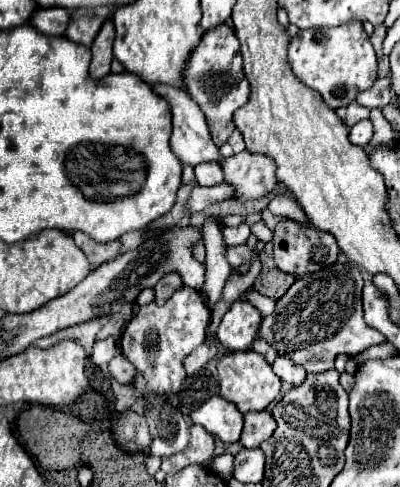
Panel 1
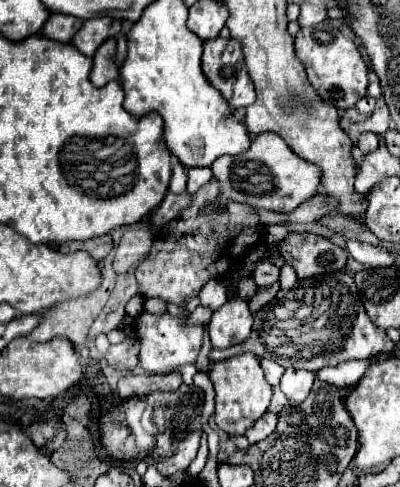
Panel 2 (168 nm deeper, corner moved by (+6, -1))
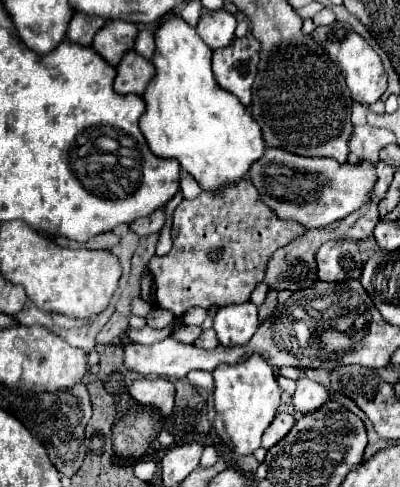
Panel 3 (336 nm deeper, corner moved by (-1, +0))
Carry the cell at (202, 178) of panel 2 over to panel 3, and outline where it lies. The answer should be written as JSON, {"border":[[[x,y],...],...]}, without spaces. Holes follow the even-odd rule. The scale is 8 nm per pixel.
{"border":[[[186,174],[182,180],[180,180],[180,190],[184,192],[184,198],[196,198],[200,192],[202,192],[202,186],[198,184],[198,180],[190,174]]]}

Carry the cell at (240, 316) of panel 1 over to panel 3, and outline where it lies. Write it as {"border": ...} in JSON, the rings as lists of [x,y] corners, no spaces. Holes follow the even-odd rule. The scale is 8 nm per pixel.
{"border":[[[252,302],[222,306],[214,316],[214,330],[222,346],[244,346],[258,328],[258,308]]]}

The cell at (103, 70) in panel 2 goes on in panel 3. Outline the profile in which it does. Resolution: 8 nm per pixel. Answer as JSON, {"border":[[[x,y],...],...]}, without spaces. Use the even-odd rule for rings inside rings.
{"border":[[[128,50],[116,66],[114,90],[118,94],[138,94],[138,96],[142,96],[148,78],[152,78],[150,60],[138,56],[134,50]]]}

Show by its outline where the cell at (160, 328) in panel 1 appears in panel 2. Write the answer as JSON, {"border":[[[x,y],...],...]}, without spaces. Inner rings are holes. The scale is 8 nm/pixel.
{"border":[[[143,313],[137,317],[137,337],[141,343],[141,369],[147,373],[171,373],[181,363],[195,363],[201,345],[203,345],[203,327],[183,327],[183,317],[173,317],[169,313],[165,315],[151,315]]]}

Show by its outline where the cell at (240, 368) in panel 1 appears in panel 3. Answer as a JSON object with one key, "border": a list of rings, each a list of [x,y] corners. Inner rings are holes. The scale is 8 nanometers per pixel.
{"border":[[[252,354],[240,364],[220,364],[214,374],[214,408],[222,418],[236,454],[252,454],[260,446],[260,438],[280,406],[280,386],[272,366],[260,356]]]}

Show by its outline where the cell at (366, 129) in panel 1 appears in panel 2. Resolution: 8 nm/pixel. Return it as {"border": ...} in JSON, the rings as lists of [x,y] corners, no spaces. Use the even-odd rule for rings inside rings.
{"border":[[[363,133],[357,147],[359,147],[359,151],[363,155],[367,155],[367,153],[371,153],[371,151],[375,151],[379,147],[379,137],[375,133]]]}

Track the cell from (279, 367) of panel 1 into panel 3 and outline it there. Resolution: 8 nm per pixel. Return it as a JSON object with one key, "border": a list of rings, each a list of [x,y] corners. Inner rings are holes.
{"border":[[[300,378],[296,382],[296,392],[292,394],[292,406],[300,414],[308,414],[308,412],[318,410],[320,404],[324,404],[328,398],[330,398],[330,394],[322,384],[318,384],[310,378]]]}

